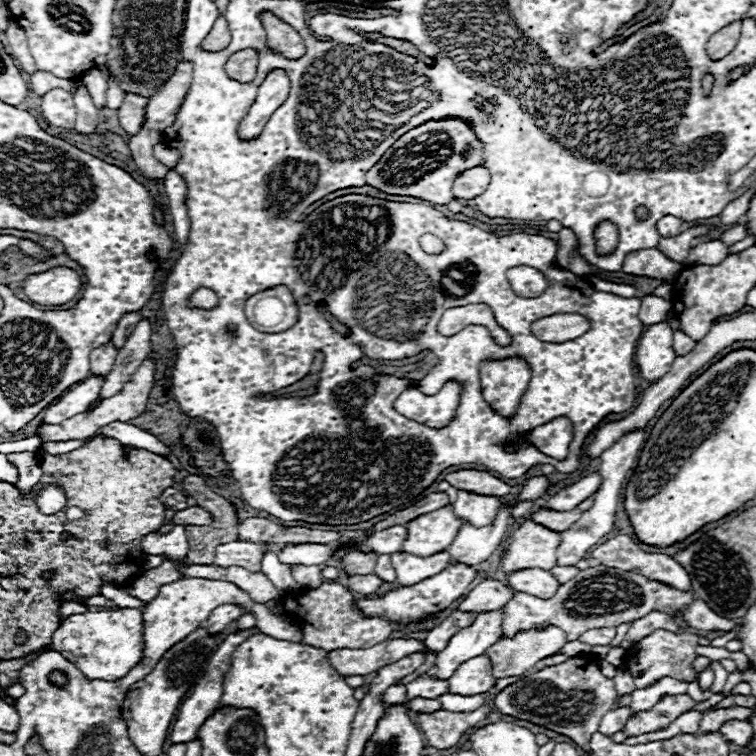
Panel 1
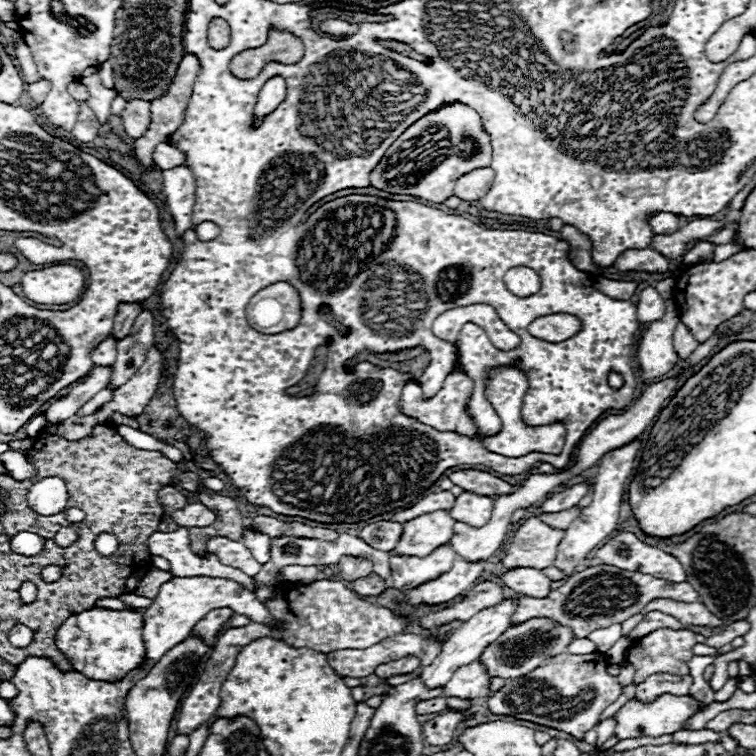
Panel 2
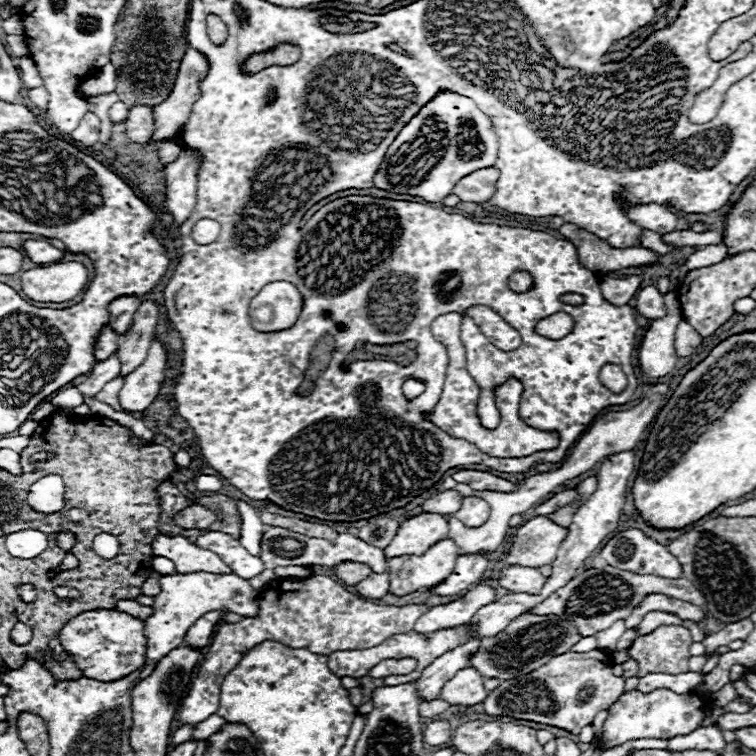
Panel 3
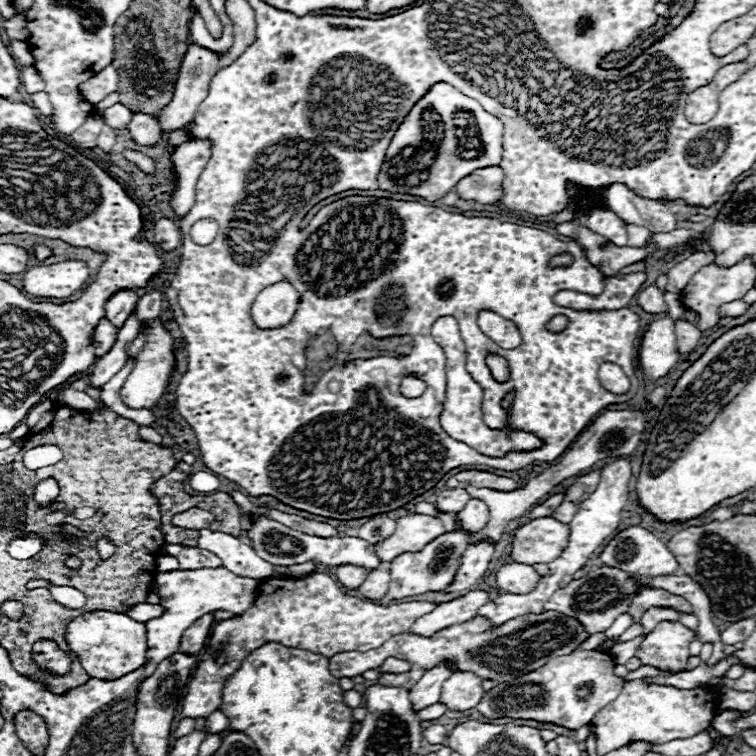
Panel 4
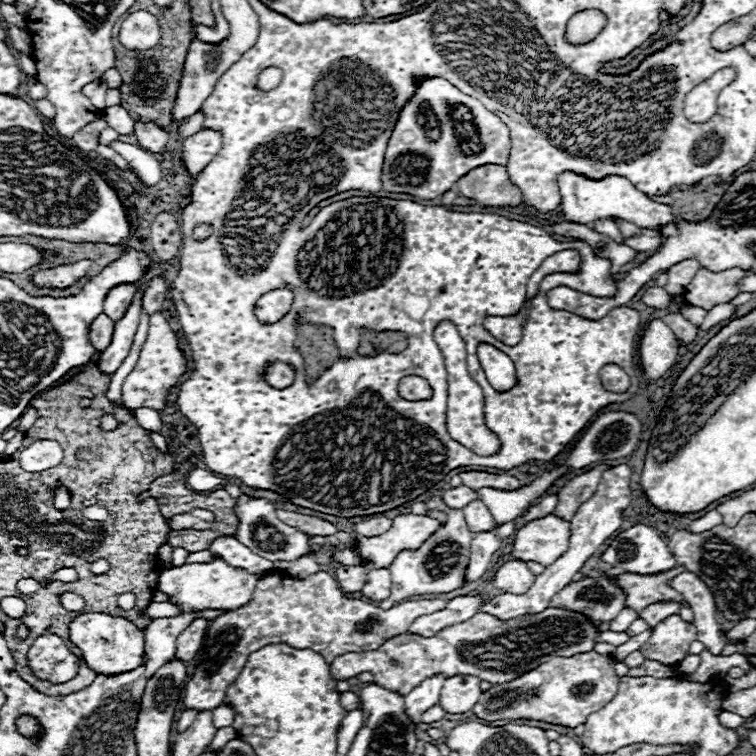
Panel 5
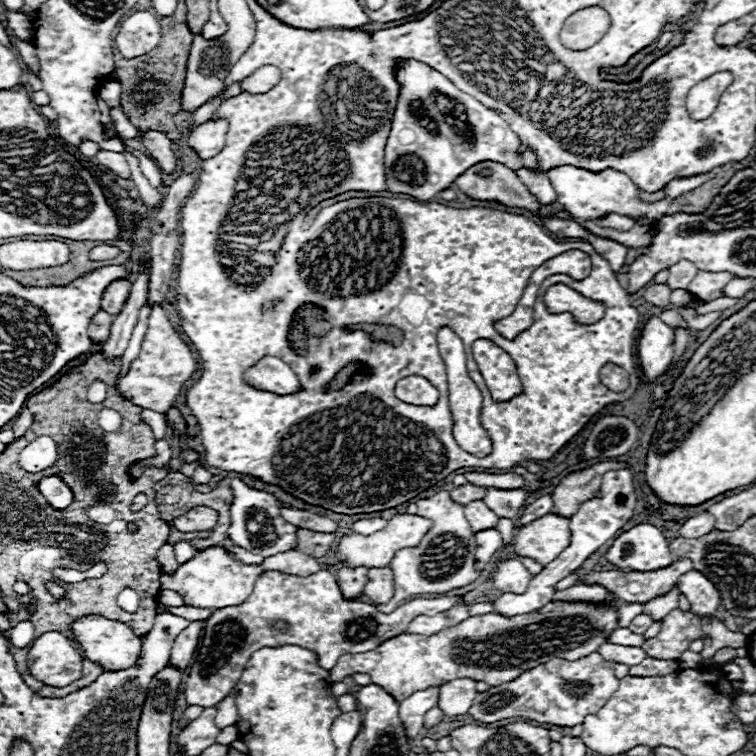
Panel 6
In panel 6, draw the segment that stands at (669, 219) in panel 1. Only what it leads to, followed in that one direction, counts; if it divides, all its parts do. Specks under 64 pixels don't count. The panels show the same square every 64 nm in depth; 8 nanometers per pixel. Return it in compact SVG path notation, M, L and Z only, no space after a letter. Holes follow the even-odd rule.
M560 166L550 170L550 180L554 184L554 190L558 192L558 202L564 206L564 210L574 218L574 220L598 220L604 218L608 214L620 214L620 216L628 216L628 218L646 218L648 224L654 224L656 220L662 220L668 214L668 206L678 194L684 194L700 184L704 184L706 180L710 180L716 172L708 172L708 174L700 174L700 176L692 176L692 178L678 178L672 180L664 186L663 191L666 197L660 202L644 202L638 196L638 188L634 186L634 182L616 170L604 170L604 172L586 172L582 168L574 168L574 166Z

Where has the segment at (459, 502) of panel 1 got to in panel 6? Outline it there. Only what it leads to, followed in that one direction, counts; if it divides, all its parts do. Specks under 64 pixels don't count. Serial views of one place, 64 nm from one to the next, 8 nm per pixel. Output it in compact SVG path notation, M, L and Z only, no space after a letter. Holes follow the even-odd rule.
M474 500L474 502L466 504L464 514L466 514L466 520L474 532L494 528L498 522L498 516L490 508L486 508L486 504L482 500Z

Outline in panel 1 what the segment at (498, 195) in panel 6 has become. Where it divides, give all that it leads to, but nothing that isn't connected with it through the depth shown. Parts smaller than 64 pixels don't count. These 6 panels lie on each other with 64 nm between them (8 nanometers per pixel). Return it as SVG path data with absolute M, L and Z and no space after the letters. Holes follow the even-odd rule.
M476 166L476 168L470 168L462 174L458 174L458 178L454 180L454 186L452 186L452 194L454 194L454 198L470 200L470 198L482 194L486 190L488 182L490 182L490 172L484 166Z

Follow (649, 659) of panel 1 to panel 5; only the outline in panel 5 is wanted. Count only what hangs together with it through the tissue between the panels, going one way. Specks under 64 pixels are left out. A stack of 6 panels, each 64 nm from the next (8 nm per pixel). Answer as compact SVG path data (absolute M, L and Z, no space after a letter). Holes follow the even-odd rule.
M670 616L662 620L648 642L640 648L646 660L656 660L664 666L678 666L688 654L690 642L696 640L696 626L686 624L680 616Z

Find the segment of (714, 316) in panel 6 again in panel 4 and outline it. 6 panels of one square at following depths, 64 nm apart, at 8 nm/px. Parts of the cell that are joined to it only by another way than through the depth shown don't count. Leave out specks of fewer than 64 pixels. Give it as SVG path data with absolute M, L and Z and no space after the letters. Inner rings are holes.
M736 300L736 302L722 306L722 314L724 316L742 316L748 308L750 308L750 304L746 304L744 300Z

